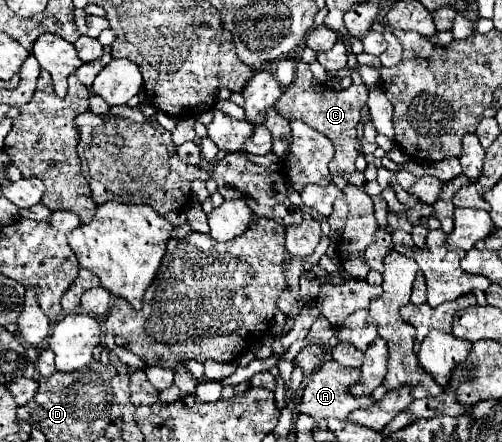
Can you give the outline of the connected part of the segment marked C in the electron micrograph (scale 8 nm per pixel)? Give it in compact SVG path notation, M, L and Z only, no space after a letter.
M355 53L348 55L347 67L351 71L350 77L353 79L353 85L349 89L343 91L335 91L329 85L323 85L319 81L315 81L313 73L309 71L309 65L299 61L295 67L295 79L289 87L285 87L281 99L275 103L275 111L285 117L285 119L301 119L307 125L311 125L313 129L317 129L319 133L323 133L325 137L331 139L331 143L335 145L335 157L329 163L329 171L333 177L341 175L343 179L347 179L353 185L363 187L365 185L365 177L363 173L357 171L355 167L355 157L357 153L357 123L361 119L361 109L367 103L367 87L359 75L359 63L355 59Z

